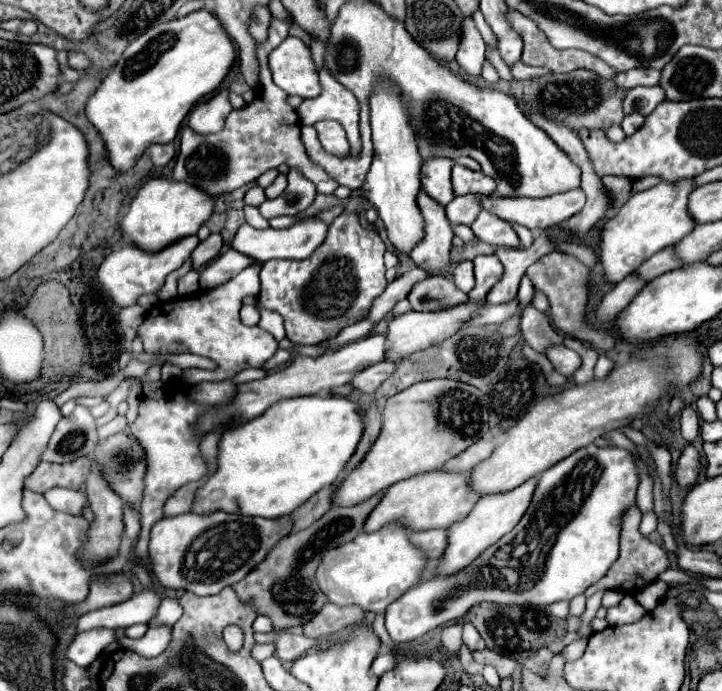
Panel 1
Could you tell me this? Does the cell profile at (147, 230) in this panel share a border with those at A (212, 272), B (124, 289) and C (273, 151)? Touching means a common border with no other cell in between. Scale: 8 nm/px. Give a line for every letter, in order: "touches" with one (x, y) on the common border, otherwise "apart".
A: apart
B: touches (160, 250)
C: touches (193, 186)

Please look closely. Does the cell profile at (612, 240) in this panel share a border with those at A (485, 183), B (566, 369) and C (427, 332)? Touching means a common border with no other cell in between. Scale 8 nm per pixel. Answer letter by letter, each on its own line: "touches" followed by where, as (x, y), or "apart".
A: apart
B: apart
C: apart

